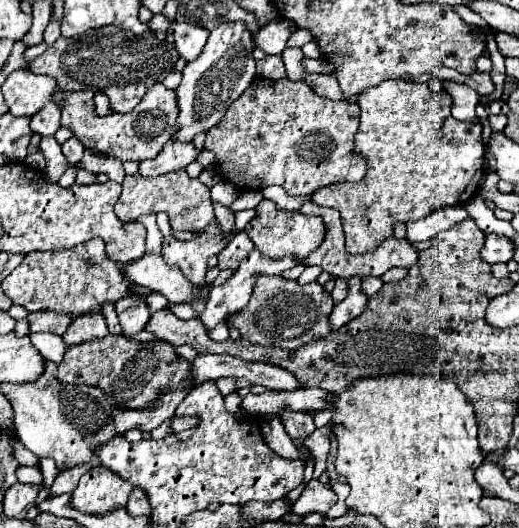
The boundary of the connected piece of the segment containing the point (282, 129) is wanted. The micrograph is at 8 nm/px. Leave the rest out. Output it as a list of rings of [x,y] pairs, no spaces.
[[[256,79],[248,91],[236,99],[228,109],[226,109],[226,115],[216,123],[216,127],[212,127],[206,135],[206,143],[204,143],[204,149],[210,149],[216,153],[216,163],[218,163],[218,173],[236,183],[240,189],[264,189],[268,185],[280,185],[284,187],[290,195],[312,195],[316,189],[322,189],[322,187],[328,187],[332,183],[344,183],[344,181],[360,181],[364,175],[366,175],[366,159],[362,155],[358,155],[354,151],[354,135],[358,131],[358,123],[360,123],[360,107],[358,103],[354,101],[332,101],[328,97],[320,97],[316,95],[306,83],[294,83],[290,79],[278,79],[278,81],[272,81],[272,79]]]

